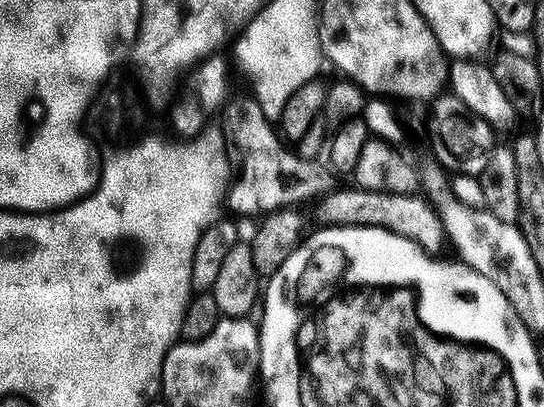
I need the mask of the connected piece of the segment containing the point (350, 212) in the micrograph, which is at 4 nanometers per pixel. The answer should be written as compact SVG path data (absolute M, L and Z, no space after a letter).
M337 187L321 196L315 202L316 217L324 227L337 225L373 225L379 229L389 229L403 237L409 237L415 245L421 245L426 252L433 255L443 254L446 238L444 225L439 214L423 196L406 193L378 193L369 189Z

